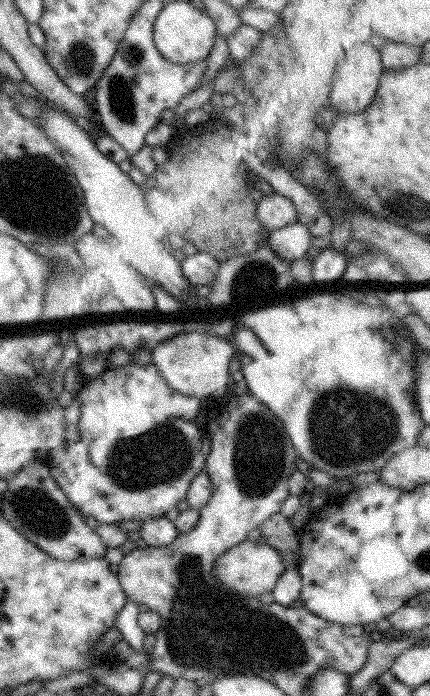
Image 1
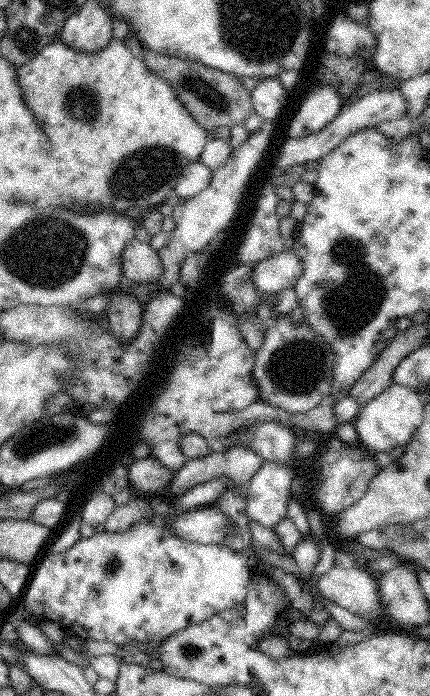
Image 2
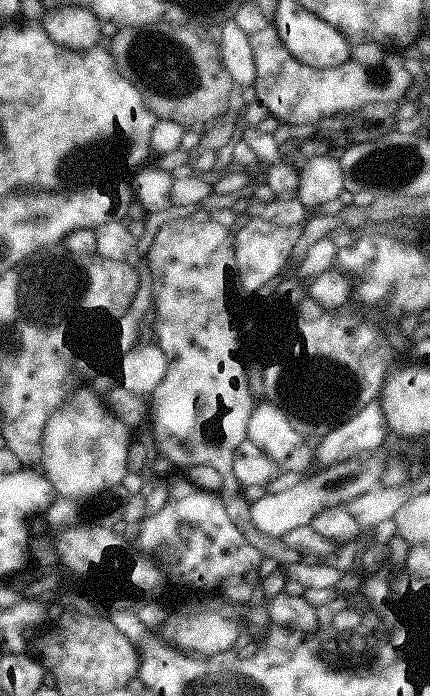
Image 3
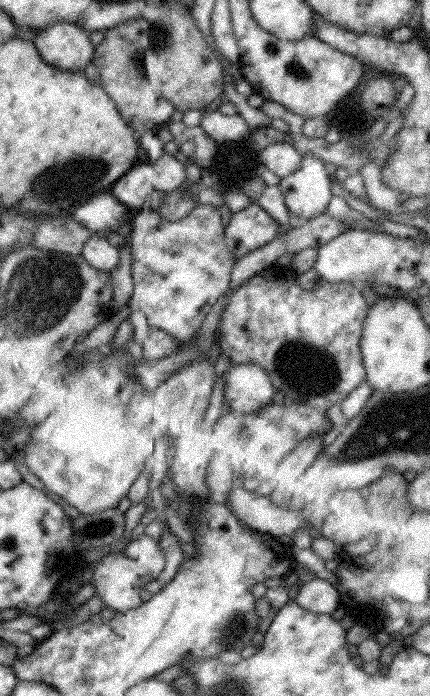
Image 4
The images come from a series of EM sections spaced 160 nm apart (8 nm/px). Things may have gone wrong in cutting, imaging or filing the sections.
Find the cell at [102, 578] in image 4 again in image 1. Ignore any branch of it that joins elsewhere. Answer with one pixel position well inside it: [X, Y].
[252, 568]

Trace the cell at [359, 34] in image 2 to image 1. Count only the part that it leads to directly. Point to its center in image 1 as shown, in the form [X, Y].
[182, 34]

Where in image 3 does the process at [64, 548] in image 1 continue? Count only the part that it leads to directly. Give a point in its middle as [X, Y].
[335, 525]

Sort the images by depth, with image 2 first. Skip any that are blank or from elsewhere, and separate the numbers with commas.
2, 3, 4, 1

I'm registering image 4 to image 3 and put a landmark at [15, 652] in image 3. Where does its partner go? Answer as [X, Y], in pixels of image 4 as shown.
[24, 672]

